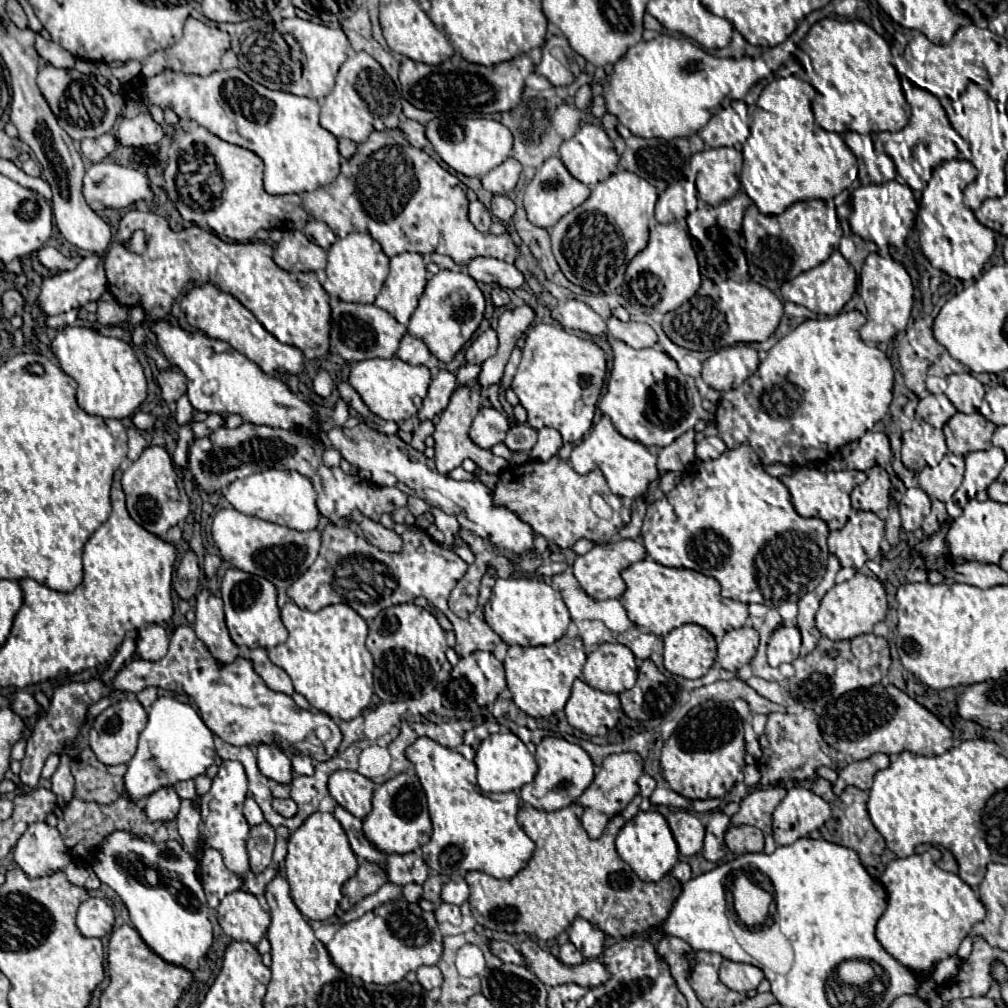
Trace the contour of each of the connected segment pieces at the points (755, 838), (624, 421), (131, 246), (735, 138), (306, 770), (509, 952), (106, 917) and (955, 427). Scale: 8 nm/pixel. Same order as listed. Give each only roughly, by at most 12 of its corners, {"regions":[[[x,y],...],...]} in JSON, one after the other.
{"regions":[[[731,826],[725,844],[735,854],[761,852],[763,832]],[[613,338],[599,408],[627,438],[667,446],[711,422],[695,380]],[[135,230],[125,248],[133,254],[143,254],[147,234]],[[733,101],[699,130],[710,148],[750,136],[744,101]],[[291,756],[295,774],[311,776],[313,760],[309,756]],[[491,940],[491,950],[503,962],[525,964],[509,942]],[[91,896],[77,910],[83,936],[103,938],[115,922],[103,898]],[[957,412],[943,426],[957,456],[991,448],[993,422]]]}

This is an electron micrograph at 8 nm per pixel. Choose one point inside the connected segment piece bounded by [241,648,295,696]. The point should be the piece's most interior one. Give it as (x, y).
(275, 678)

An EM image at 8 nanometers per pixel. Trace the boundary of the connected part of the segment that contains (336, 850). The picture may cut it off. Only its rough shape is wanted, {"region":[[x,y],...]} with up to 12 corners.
{"region":[[313,812],[285,878],[307,920],[329,920],[357,872],[343,826]]}

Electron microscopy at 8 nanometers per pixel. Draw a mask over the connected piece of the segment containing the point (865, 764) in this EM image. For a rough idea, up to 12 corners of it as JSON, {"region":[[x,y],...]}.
{"region":[[887,754],[847,764],[839,770],[833,792],[847,786],[869,790],[875,772],[887,768]]}

